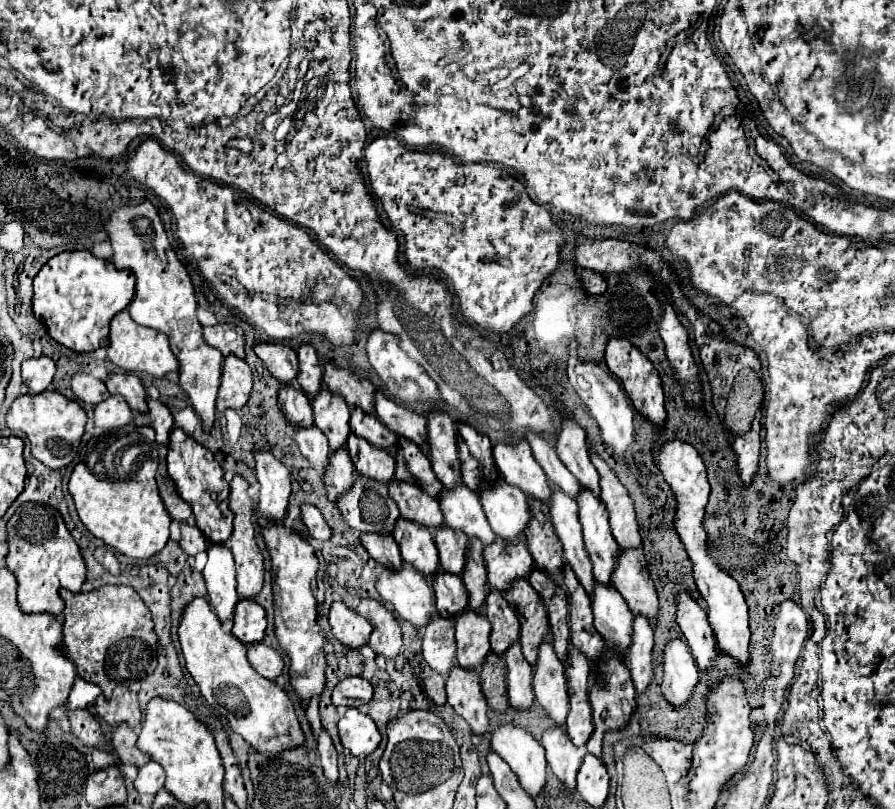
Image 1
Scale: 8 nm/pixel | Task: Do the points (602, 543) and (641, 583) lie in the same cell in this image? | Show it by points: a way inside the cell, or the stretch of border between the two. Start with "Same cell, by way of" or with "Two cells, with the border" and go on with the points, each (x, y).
Two cells, with the border (612, 586), (611, 577), (614, 575), (620, 550)

